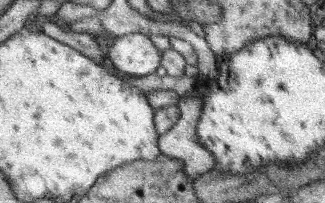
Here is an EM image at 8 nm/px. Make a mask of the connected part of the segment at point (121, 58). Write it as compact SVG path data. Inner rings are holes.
M144 34L117 37L107 47L106 55L119 71L133 77L156 73L163 61L163 54Z

